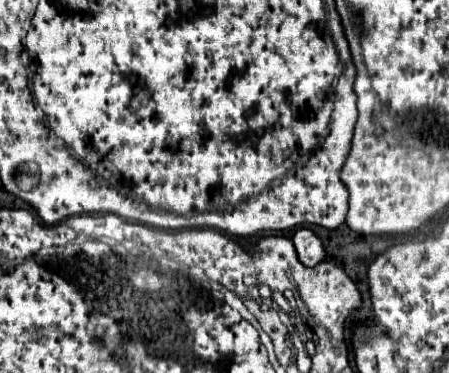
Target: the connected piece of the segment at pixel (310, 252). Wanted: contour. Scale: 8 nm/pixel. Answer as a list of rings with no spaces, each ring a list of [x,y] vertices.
[[[299,228],[293,234],[293,244],[295,244],[299,260],[305,266],[315,266],[317,262],[321,262],[325,258],[325,248],[323,248],[321,240],[309,228]]]

